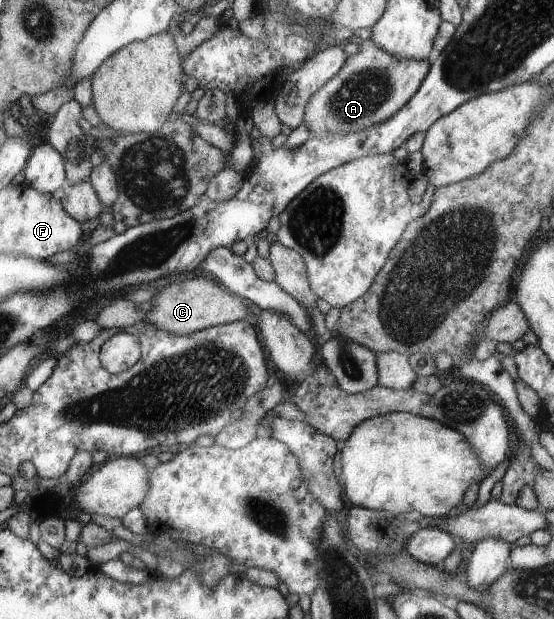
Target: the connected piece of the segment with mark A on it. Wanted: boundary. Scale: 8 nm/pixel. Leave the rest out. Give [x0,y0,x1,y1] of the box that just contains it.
[303,40,430,137]

